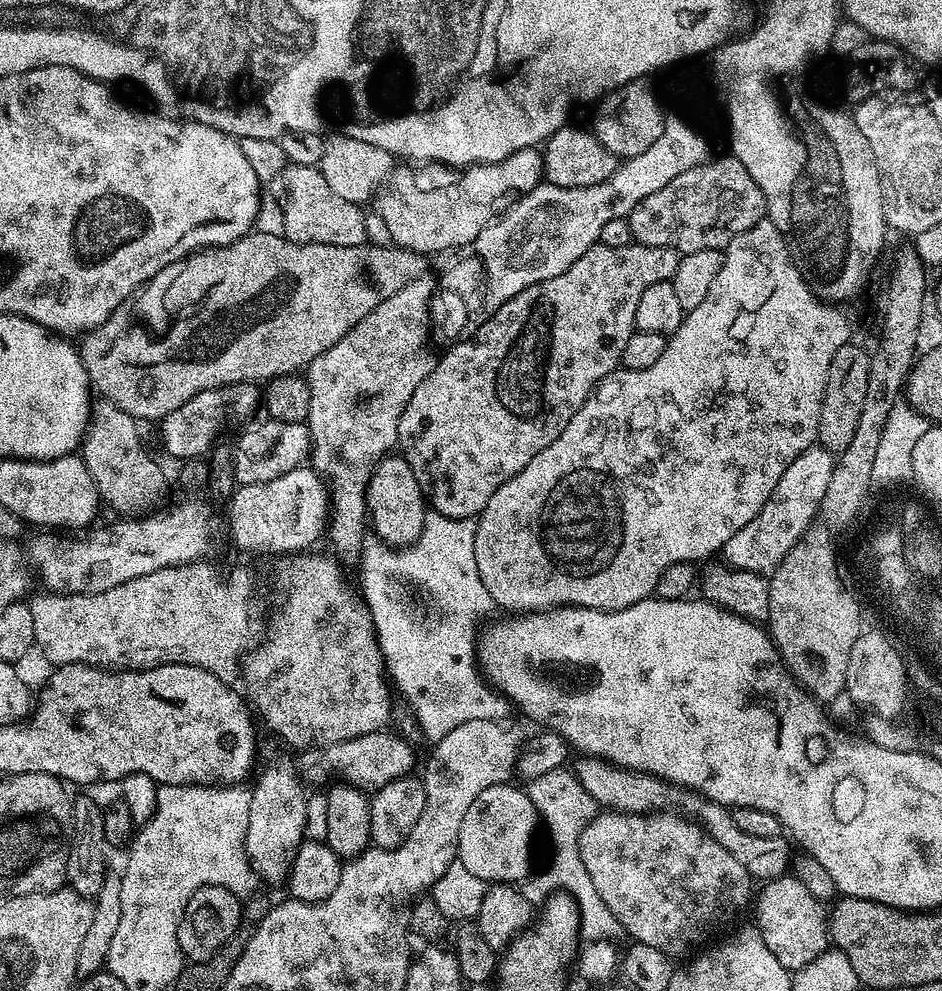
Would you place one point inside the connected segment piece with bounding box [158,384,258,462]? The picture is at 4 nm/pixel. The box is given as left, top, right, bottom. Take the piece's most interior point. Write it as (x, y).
(189, 432)

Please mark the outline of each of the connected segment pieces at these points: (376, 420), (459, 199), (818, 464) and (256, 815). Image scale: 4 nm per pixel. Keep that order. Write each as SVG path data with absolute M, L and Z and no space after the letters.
M425 274L414 278L412 282L406 282L406 286L402 286L402 290L398 290L396 294L390 294L390 298L386 298L378 306L374 306L374 310L370 310L370 314L366 314L366 318L359 320L340 341L334 346L330 346L330 350L318 354L318 358L314 358L314 362L310 362L306 369L308 393L310 397L316 396L316 400L310 400L306 421L310 437L310 464L316 475L326 481L330 501L330 519L326 525L326 536L327 539L332 539L333 550L331 549L331 551L337 557L345 556L346 559L355 561L361 555L361 544L366 539L366 533L364 533L364 528L366 532L366 497L368 480L372 477L372 469L380 463L383 457L389 455L397 447L398 422L402 418L402 410L406 406L406 402L410 402L410 394L414 394L414 390L418 390L422 381L432 373L434 360L433 357L428 357L428 352L424 347L430 344L429 308L432 292L438 287L438 284L437 281L432 281L430 277L431 275Z
M523 148L506 158L502 158L496 164L473 164L465 167L464 172L453 184L444 184L441 188L419 188L408 166L396 166L392 169L392 175L378 192L380 208L378 214L384 223L384 231L388 233L389 241L395 247L409 248L412 252L432 254L432 252L448 252L465 248L485 226L491 224L509 207L511 192L523 194L531 188L536 188L542 182L544 174L544 158L536 148Z
M819 446L798 454L788 473L778 478L778 486L774 486L774 494L770 494L766 506L762 506L762 510L758 510L758 514L750 518L750 522L746 522L746 526L742 526L742 530L738 530L730 542L726 542L722 550L722 556L728 559L725 561L742 572L771 573L815 521L826 494L826 486L830 486L833 463L833 453Z
M284 760L268 764L260 777L257 775L256 788L251 789L248 825L246 826L246 854L249 862L272 862L282 848L300 849L306 839L308 826L308 796L295 767Z

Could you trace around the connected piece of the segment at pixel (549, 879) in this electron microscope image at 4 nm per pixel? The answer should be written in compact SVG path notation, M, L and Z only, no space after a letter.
M564 766L550 770L540 778L532 780L528 786L528 793L537 815L548 828L552 856L546 870L531 875L523 883L521 892L534 906L542 904L553 892L570 893L579 906L581 939L585 943L613 941L614 936L621 935L620 923L610 908L602 902L602 898L598 897L594 882L586 871L580 848L581 830L598 814L598 805L583 789L575 773Z

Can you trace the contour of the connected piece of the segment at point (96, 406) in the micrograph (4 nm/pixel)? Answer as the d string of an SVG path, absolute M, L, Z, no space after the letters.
M100 398L93 403L90 419L88 422L88 431L84 434L84 443L82 445L82 455L86 462L86 470L96 487L96 493L100 495L101 501L108 504L118 514L144 514L149 511L148 508L164 492L168 480L164 477L164 472L158 465L152 461L150 453L144 449L144 444L140 441L140 428L136 417L126 414L114 402L106 398Z

